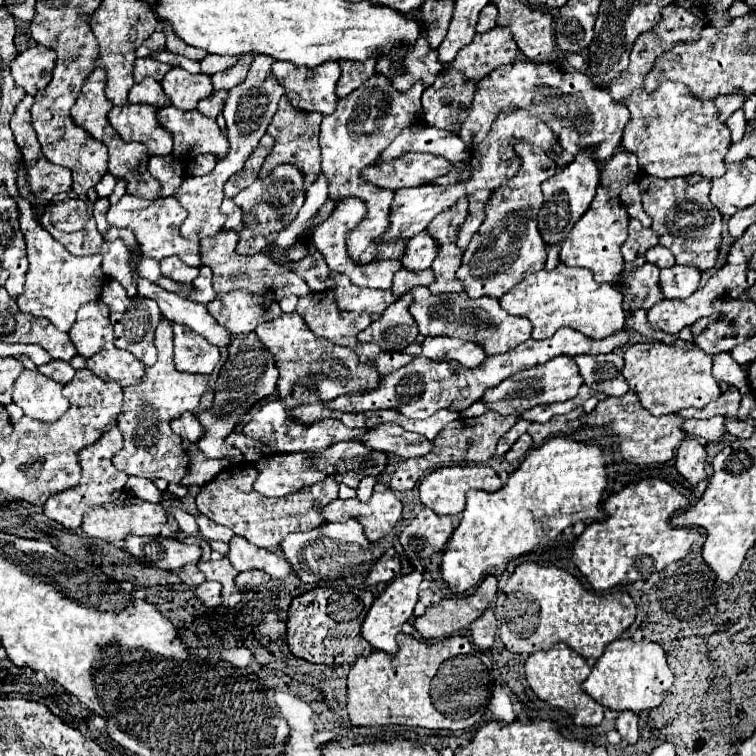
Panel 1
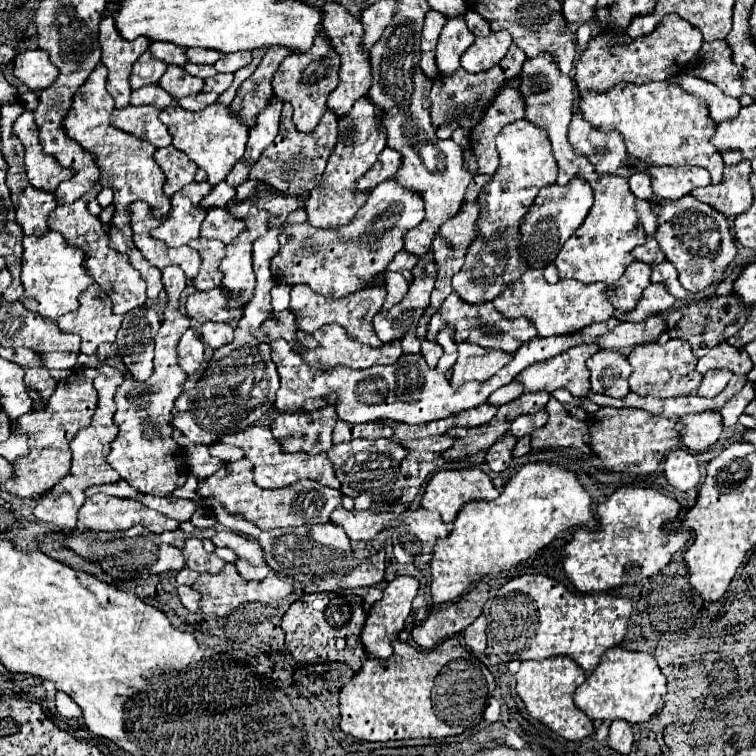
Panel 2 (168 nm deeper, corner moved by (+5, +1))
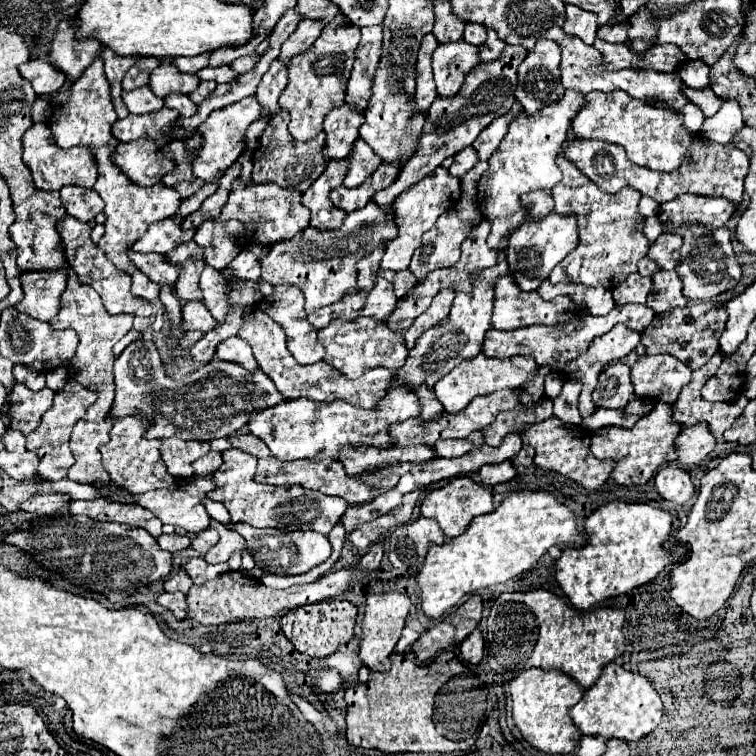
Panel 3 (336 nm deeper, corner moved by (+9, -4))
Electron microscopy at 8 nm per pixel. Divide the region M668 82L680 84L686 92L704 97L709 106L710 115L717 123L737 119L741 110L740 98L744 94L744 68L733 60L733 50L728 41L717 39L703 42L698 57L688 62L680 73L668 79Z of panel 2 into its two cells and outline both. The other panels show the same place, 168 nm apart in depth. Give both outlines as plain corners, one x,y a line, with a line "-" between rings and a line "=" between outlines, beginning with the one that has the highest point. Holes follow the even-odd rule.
724,39
704,41
698,57
688,62
681,73
706,80
732,98
740,99
744,94
744,68
733,60
731,45
=
677,73
676,76
668,79
668,82
680,84
686,92
696,93
696,96
704,97
709,106
710,115
717,123
724,120
737,119
742,104
740,99
727,96
706,80
697,79
696,76

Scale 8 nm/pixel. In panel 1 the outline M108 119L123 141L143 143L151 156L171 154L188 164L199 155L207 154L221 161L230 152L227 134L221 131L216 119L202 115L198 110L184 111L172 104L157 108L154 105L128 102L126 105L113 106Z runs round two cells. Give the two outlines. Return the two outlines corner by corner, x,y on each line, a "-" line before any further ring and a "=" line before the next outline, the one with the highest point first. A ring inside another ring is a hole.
128,102
113,106
108,119
123,141
143,143
151,156
172,154
173,135
160,126
157,111
154,105
=
171,104
167,107
158,108
157,121
161,127
172,133
173,150
171,155
174,155
183,163
188,164
199,155
207,154
212,154
217,161
221,161
230,152
227,134
221,131
216,119
202,115
198,110
184,111
177,109

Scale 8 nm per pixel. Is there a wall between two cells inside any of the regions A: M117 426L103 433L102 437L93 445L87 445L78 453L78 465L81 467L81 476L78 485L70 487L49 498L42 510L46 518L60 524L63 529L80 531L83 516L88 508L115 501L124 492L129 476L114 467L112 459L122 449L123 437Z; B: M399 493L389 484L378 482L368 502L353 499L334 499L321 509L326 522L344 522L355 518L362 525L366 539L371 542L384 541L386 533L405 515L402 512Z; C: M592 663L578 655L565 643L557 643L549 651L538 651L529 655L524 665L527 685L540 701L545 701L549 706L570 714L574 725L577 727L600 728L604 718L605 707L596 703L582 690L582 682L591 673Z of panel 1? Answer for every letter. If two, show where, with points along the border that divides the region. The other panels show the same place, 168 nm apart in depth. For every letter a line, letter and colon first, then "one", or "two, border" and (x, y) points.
A: one
B: one
C: one

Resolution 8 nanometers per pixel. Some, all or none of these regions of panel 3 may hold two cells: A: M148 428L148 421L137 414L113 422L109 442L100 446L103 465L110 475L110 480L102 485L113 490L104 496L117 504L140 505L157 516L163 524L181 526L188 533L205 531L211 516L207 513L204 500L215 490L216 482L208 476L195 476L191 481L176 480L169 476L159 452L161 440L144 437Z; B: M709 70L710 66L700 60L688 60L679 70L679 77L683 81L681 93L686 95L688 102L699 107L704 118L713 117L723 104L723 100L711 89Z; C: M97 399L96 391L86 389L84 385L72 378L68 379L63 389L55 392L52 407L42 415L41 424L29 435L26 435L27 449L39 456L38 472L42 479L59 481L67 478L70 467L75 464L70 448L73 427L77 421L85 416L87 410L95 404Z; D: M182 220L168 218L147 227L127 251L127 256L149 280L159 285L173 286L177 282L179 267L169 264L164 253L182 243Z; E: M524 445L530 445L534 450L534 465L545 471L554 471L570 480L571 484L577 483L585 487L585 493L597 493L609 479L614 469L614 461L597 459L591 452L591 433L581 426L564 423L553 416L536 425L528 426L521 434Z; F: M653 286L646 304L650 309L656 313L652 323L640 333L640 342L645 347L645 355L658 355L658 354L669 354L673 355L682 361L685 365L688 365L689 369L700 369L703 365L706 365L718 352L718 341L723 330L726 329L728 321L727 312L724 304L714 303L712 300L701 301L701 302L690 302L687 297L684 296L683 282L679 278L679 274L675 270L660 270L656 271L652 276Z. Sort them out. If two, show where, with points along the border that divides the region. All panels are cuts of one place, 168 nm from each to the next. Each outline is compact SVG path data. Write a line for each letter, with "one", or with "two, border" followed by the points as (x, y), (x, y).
A: two, border (176, 480), (167, 487), (150, 489), (139, 493), (132, 493), (122, 485), (109, 481)
B: two, border (683, 84), (693, 88), (709, 86)
C: one
D: two, border (129, 248), (142, 253), (155, 252), (163, 254)
E: one
F: two, border (689, 301), (684, 307), (673, 307), (656, 314)

